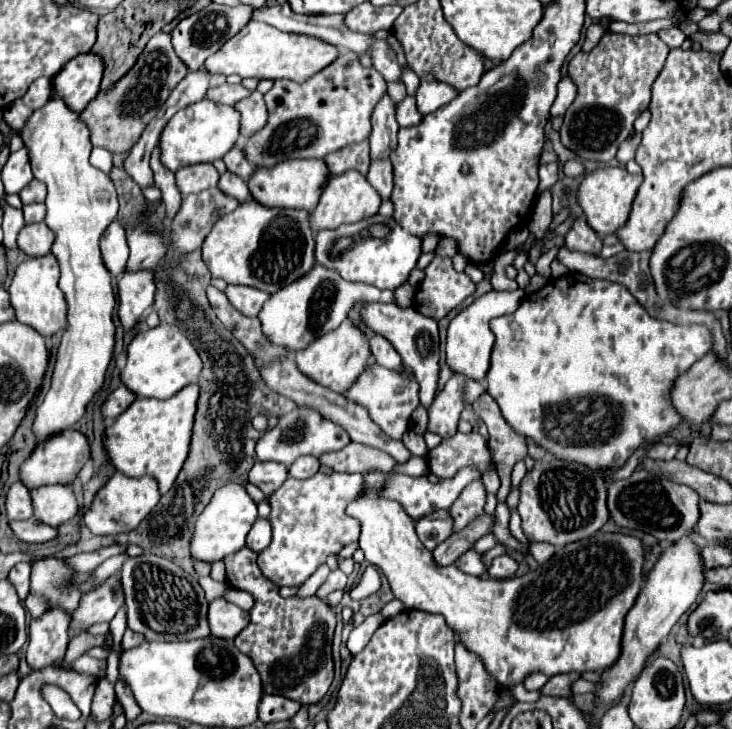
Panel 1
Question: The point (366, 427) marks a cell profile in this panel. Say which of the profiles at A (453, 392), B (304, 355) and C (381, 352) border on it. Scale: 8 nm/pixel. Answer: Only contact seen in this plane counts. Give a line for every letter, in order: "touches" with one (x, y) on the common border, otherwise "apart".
A: apart
B: touches (313, 380)
C: apart

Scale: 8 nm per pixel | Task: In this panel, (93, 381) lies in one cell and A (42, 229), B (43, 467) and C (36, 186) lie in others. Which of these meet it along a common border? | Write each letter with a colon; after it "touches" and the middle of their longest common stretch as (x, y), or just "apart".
A: touches (53, 234)
B: touches (53, 435)
C: touches (45, 186)

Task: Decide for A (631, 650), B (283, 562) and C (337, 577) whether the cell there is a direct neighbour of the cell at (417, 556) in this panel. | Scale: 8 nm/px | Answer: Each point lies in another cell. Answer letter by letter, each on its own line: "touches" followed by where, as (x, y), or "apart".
A: touches (623, 629)
B: touches (355, 500)
C: apart

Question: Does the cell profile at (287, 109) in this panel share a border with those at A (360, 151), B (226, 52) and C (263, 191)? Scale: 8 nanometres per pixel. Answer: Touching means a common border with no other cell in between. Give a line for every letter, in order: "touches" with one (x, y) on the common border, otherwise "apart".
A: touches (345, 146)
B: touches (311, 75)
C: touches (288, 160)

